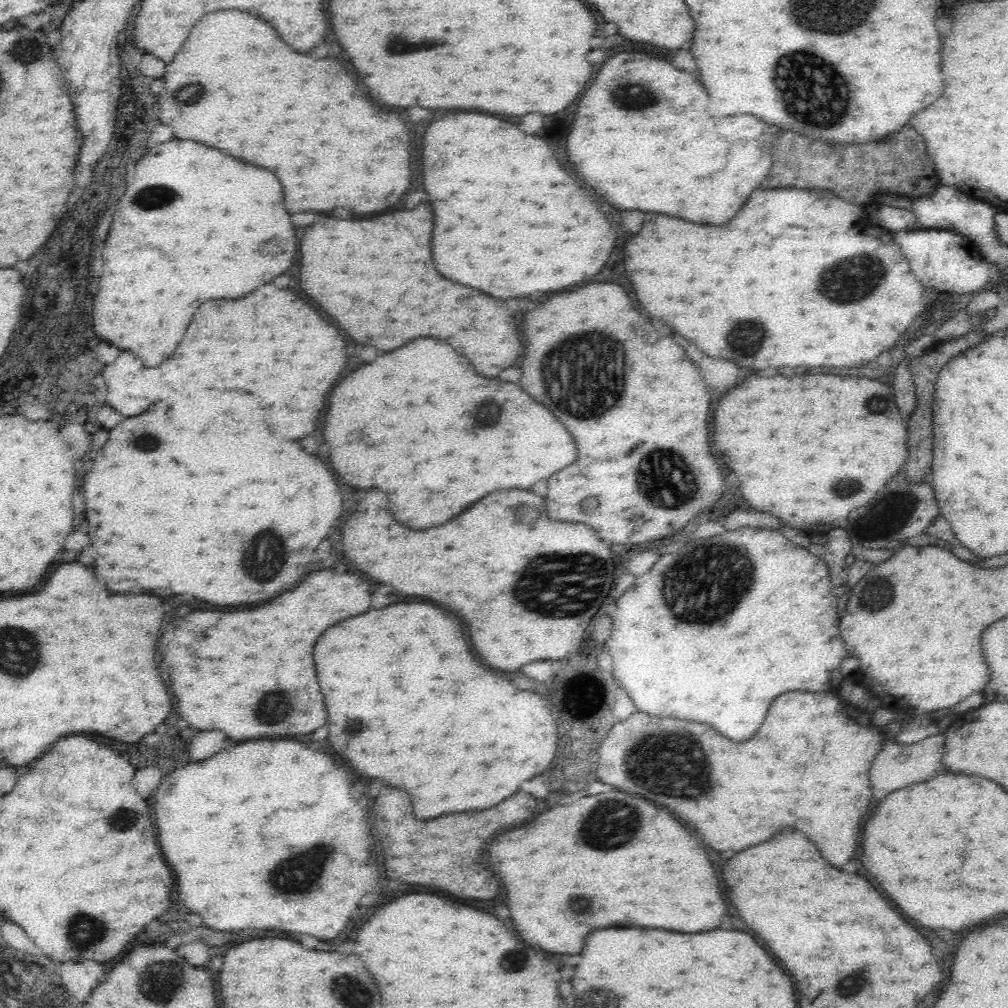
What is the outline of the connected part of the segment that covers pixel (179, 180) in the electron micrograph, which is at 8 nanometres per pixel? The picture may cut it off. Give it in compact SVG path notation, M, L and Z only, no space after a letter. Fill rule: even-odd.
M172 140L166 144L154 146L146 156L142 156L136 163L133 176L134 182L128 186L124 198L118 202L118 212L114 216L110 236L104 248L104 272L100 276L100 290L94 298L94 332L100 340L108 340L110 344L134 352L146 366L158 366L164 362L180 344L182 334L186 332L196 308L204 304L206 300L220 300L220 298L240 298L252 290L256 290L262 284L272 282L278 274L284 274L292 262L294 262L294 252L296 252L296 232L290 220L290 214L284 208L284 192L280 180L264 168L256 168L252 164L244 164L216 148L208 148L204 144L198 144L194 140ZM266 244L276 244L278 250L268 250L274 252L274 256L266 256L262 250Z

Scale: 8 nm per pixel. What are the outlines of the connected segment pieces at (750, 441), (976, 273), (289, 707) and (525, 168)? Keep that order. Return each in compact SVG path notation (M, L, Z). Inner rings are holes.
M802 374L802 376L772 376L772 378L762 378L762 376L748 376L740 386L736 386L728 396L722 398L716 416L714 416L714 448L718 450L720 458L728 464L732 472L738 474L742 482L742 500L753 510L760 512L770 512L780 519L781 524L801 530L805 534L816 530L816 526L824 528L830 524L830 528L846 528L844 520L848 514L856 508L862 508L868 504L874 494L888 484L892 476L896 476L902 470L902 464L908 454L906 446L906 424L902 420L902 414L894 402L894 396L890 388L878 380L870 378L856 378L856 376L830 376L830 374Z
M906 229L894 231L891 236L908 260L911 272L926 289L968 294L982 291L986 283L994 279L992 265L967 236L948 229Z
M318 570L308 574L298 586L294 586L290 592L280 594L278 598L274 598L272 602L264 604L262 608L256 610L240 610L240 612L212 612L212 610L202 610L202 612L190 612L184 618L174 618L168 624L168 630L160 636L160 652L162 652L162 660L164 664L170 666L170 686L174 688L174 696L178 700L176 712L180 714L180 718L188 720L192 728L196 730L222 730L230 740L254 740L254 738L264 738L264 736L292 736L292 734L308 734L314 732L316 728L326 724L326 704L324 698L320 694L320 686L316 682L316 668L314 668L314 656L312 656L312 648L318 640L318 636L332 624L348 618L348 616L356 616L362 614L366 610L370 610L370 596L372 596L372 586L368 584L370 578L366 574L358 576L358 574L336 574L334 570Z
M460 112L460 114L448 114L442 120L436 120L428 126L426 134L424 134L424 144L422 144L422 172L424 172L424 190L430 194L430 206L434 208L434 230L432 230L432 260L436 264L436 270L440 274L444 274L448 280L470 286L470 288L478 288L494 298L518 298L518 296L526 296L532 292L554 292L554 290L564 290L568 286L580 284L586 278L598 274L606 260L610 258L614 244L616 244L616 234L610 226L610 222L606 220L606 216L594 208L594 204L590 202L588 194L584 192L584 188L580 186L580 182L576 182L556 160L556 156L552 154L550 146L538 138L538 136L526 136L522 134L514 124L492 118L492 116L484 116L484 114L476 114L476 112Z

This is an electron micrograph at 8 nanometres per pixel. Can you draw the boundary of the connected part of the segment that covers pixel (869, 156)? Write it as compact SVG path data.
M904 126L882 142L870 144L820 144L820 140L808 140L796 132L778 132L772 138L772 146L774 166L762 182L762 188L828 188L834 190L842 200L852 204L864 202L865 205L870 201L870 196L880 192L918 199L932 192L940 183L934 172L934 164L928 162L924 140L910 126Z

